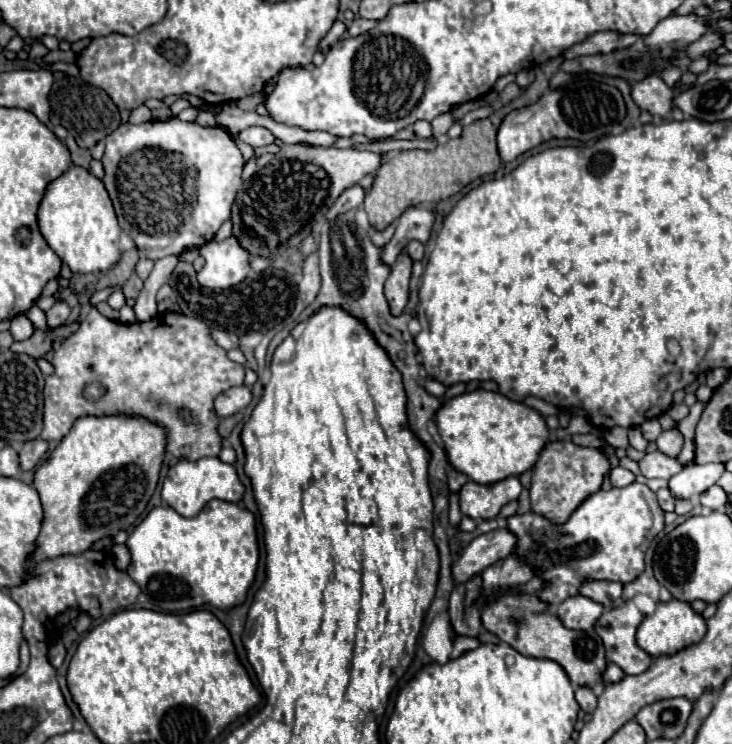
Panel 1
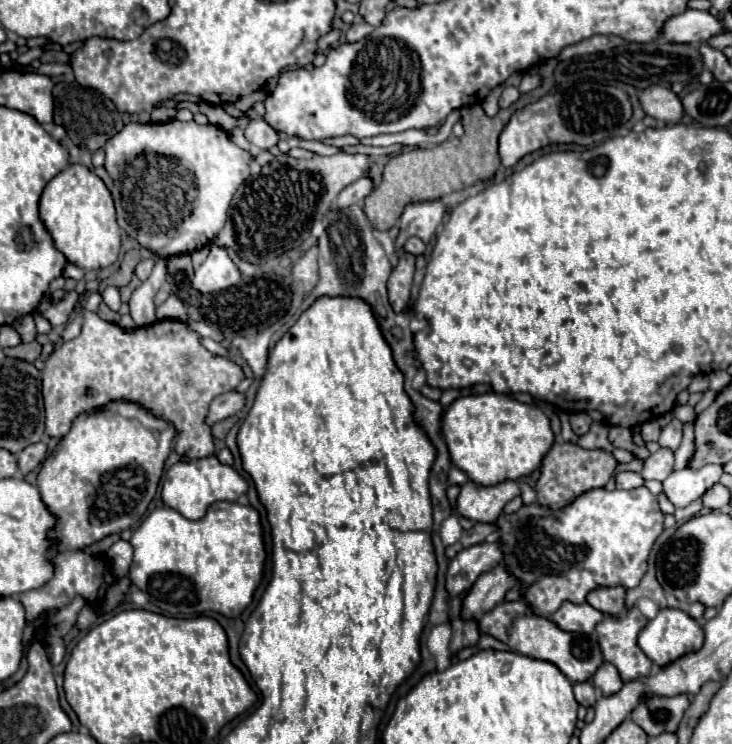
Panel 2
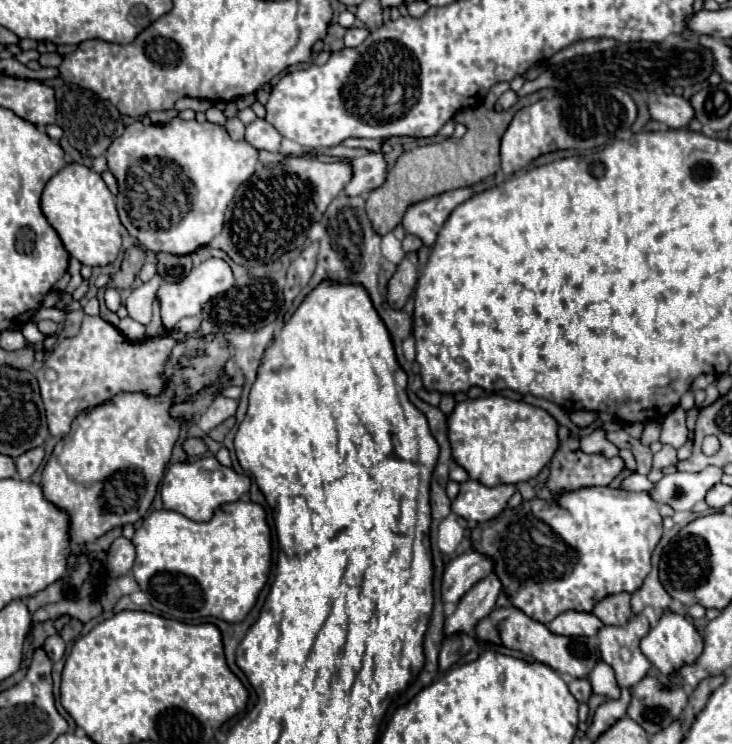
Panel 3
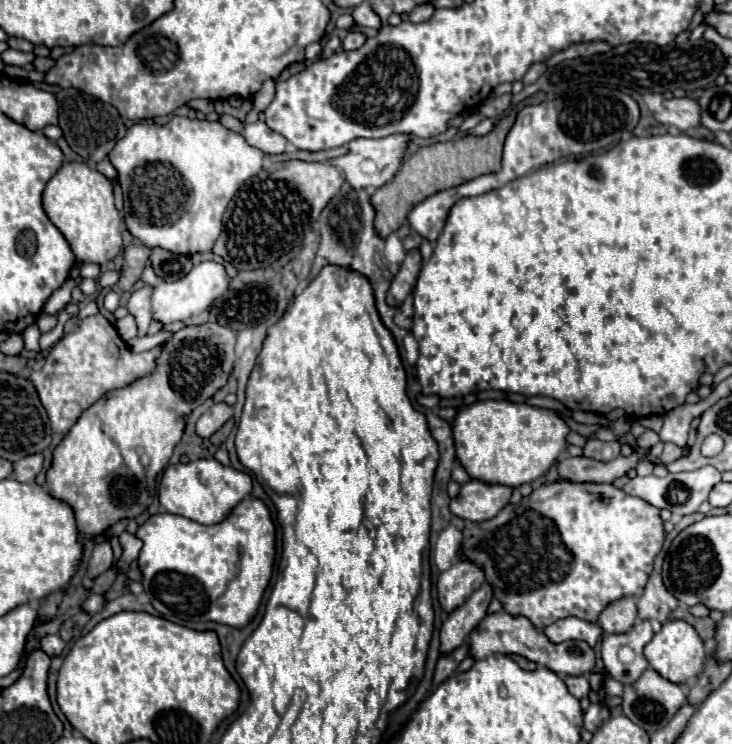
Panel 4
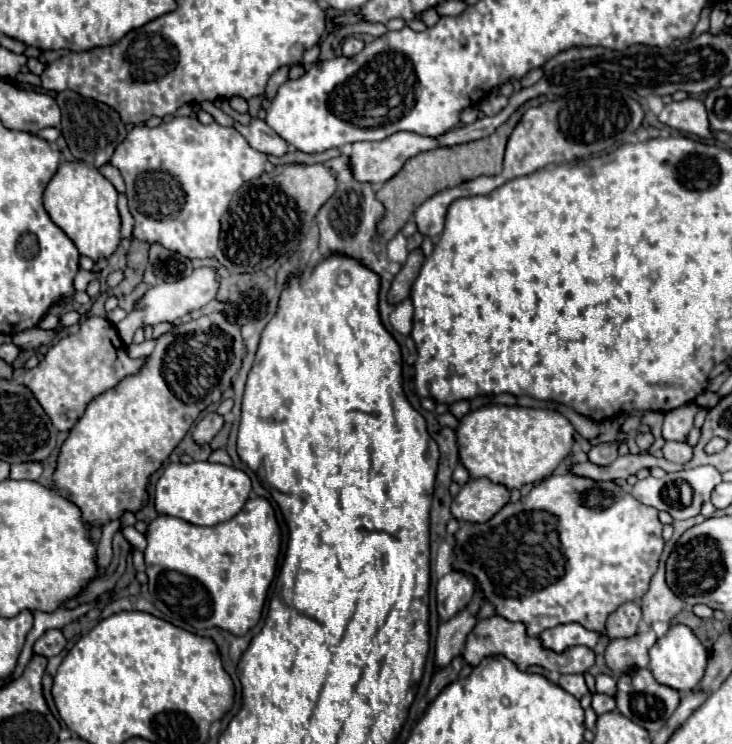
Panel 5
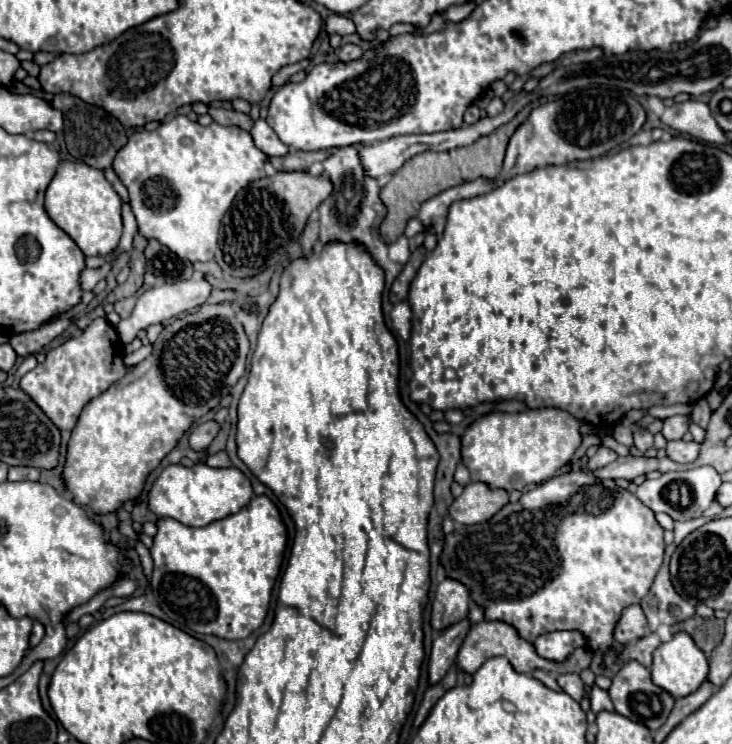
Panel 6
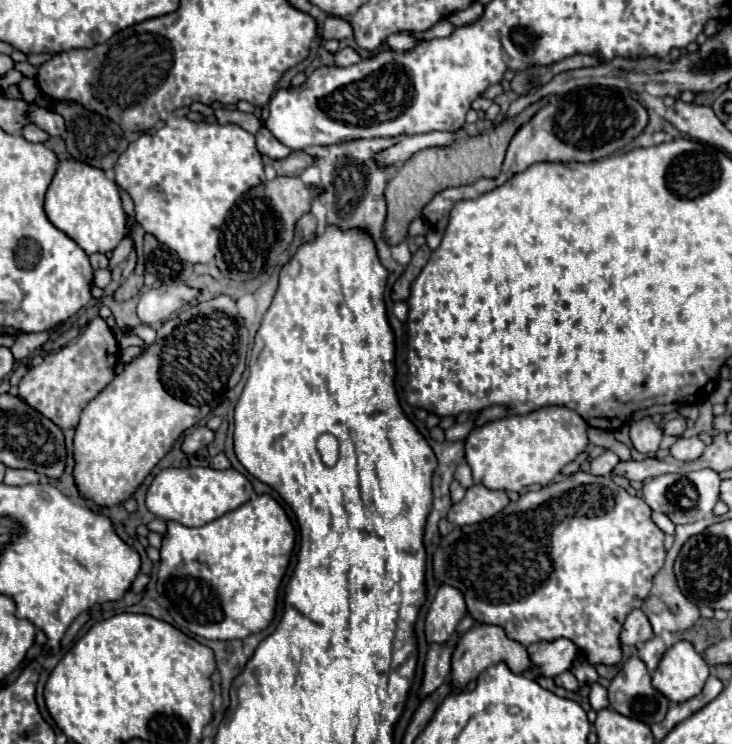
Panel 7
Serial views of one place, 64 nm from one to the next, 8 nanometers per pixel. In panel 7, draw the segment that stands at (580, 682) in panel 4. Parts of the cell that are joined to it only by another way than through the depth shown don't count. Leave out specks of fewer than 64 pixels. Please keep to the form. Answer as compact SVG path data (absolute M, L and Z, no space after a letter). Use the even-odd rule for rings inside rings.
M568 670L568 672L562 672L562 674L556 676L554 680L556 680L556 686L566 688L568 692L578 692L578 688L580 688L580 682L576 680L576 676L574 676L570 670Z

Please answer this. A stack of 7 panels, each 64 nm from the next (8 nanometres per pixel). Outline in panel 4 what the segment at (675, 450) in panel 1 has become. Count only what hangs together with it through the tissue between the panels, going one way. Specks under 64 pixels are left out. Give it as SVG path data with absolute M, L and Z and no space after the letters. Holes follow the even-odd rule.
M710 396L710 398L706 398L698 404L682 404L682 406L670 410L668 414L664 414L664 426L660 430L660 440L662 442L672 442L672 444L684 448L692 418L700 416L712 404L714 404L714 398Z

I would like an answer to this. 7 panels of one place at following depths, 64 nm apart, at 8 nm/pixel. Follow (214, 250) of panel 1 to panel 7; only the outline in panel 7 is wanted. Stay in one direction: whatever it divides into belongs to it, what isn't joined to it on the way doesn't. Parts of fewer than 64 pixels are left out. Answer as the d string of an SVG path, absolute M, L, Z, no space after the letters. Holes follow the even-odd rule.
M172 284L146 290L138 300L138 318L144 324L156 324L168 320L172 314L180 312L192 300L196 300L202 292L198 288L186 284Z

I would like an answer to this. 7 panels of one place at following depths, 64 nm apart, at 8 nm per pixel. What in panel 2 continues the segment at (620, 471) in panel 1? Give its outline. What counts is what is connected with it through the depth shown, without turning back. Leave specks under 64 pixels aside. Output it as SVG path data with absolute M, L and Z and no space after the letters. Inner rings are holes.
M618 472L616 474L616 488L630 490L630 488L638 488L642 484L644 484L644 478L636 472Z

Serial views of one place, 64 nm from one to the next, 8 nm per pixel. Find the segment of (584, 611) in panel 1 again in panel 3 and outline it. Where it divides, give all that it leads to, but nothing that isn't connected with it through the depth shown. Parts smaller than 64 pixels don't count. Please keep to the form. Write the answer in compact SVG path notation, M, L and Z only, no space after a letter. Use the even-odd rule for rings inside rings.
M562 612L548 624L554 634L560 636L594 636L602 628L602 620L594 612Z

